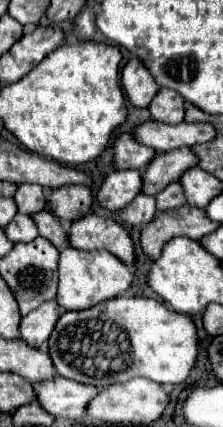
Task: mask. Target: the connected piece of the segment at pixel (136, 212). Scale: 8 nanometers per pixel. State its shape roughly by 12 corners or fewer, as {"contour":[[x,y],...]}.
{"contour":[[137,195],[121,209],[127,225],[145,225],[155,215],[155,197]]}

